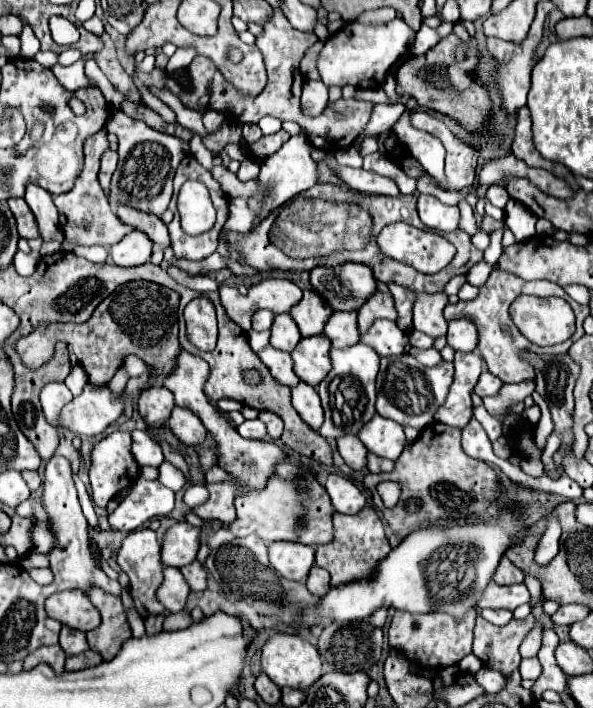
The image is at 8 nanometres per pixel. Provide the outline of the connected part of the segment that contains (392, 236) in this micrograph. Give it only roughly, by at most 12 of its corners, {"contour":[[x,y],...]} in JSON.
{"contour":[[407,223],[384,227],[385,255],[419,273],[449,265],[455,247]]}

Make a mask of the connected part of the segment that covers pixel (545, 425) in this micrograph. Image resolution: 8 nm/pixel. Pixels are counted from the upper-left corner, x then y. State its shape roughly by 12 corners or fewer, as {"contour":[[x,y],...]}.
{"contour":[[547,403],[541,405],[541,419],[535,427],[535,445],[545,449],[553,433]]}

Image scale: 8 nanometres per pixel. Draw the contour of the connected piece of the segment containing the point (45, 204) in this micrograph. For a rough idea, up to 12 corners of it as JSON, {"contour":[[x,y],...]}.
{"contour":[[29,185],[31,207],[39,237],[61,241],[59,213],[49,191]]}

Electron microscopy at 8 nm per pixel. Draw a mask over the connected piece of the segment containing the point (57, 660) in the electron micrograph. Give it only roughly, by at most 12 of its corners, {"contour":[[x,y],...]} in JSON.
{"contour":[[59,645],[39,647],[25,657],[23,669],[47,663],[63,673],[65,651]]}

